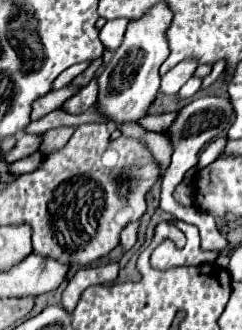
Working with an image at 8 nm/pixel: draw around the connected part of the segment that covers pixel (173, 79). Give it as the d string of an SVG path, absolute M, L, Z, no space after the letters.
M185 59L183 63L177 63L161 77L161 91L167 95L175 95L187 83L187 79L193 77L197 65L199 63L195 63L195 59Z

